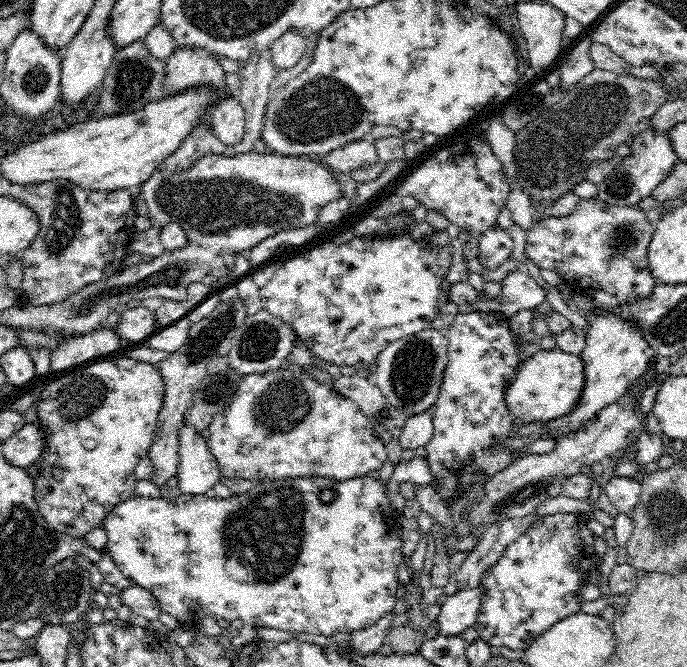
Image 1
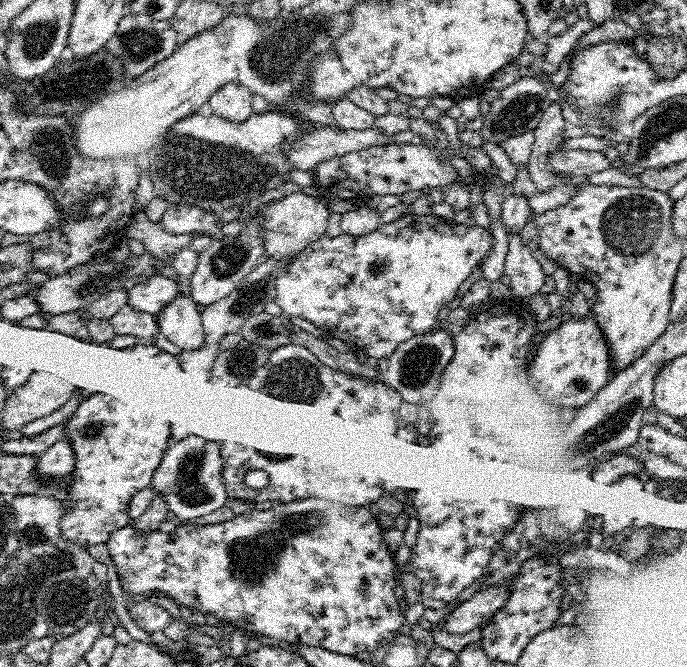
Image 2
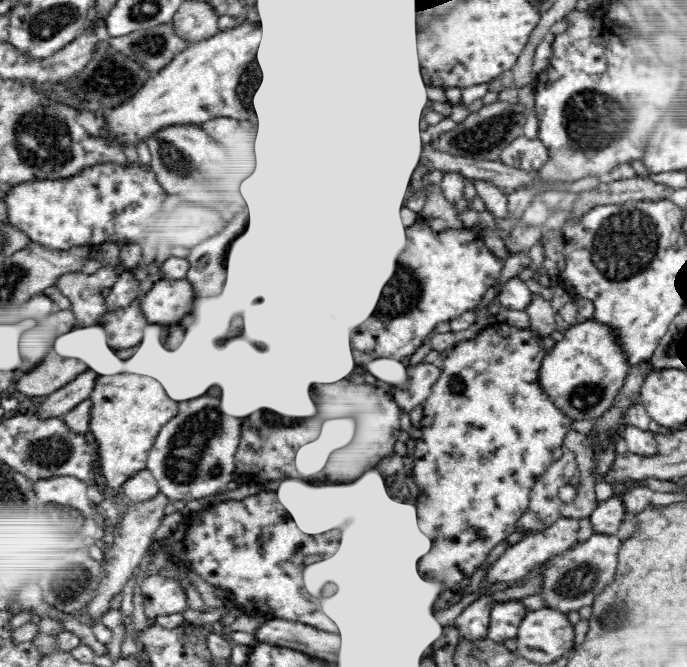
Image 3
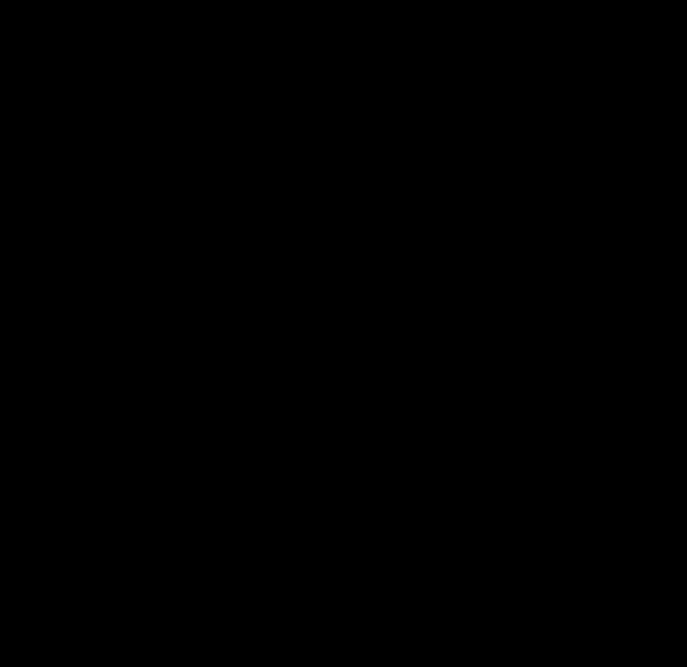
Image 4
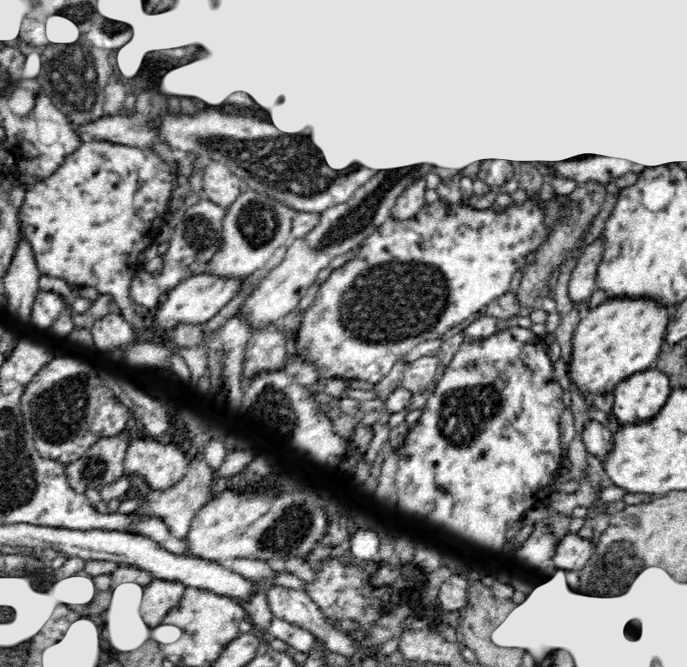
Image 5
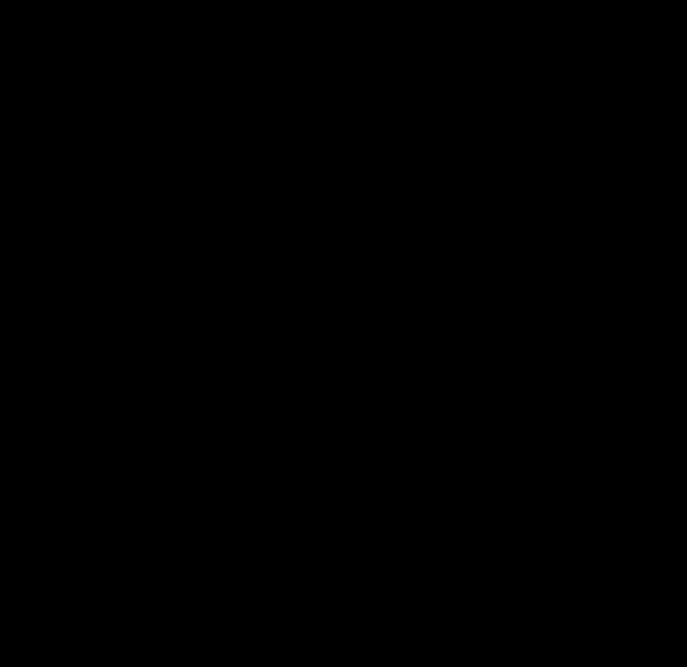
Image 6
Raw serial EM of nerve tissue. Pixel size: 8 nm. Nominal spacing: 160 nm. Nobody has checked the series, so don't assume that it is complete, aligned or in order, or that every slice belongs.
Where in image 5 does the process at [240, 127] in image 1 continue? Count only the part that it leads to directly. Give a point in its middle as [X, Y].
[222, 187]

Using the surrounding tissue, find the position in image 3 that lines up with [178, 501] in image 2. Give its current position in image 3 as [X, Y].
[183, 482]

